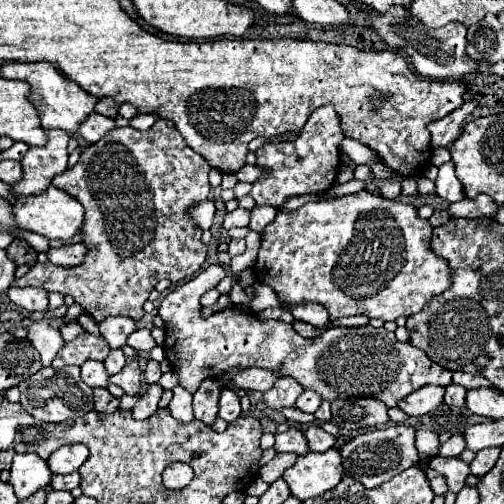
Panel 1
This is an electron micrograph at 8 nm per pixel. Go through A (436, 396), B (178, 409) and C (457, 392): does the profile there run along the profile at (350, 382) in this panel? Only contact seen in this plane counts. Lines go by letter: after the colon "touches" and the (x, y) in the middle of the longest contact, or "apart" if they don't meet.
A: touches (418, 388)
B: touches (186, 389)
C: touches (456, 383)

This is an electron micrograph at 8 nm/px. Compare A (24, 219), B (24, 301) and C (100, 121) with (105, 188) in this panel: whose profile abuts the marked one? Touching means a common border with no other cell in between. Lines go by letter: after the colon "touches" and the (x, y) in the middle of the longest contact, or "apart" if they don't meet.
A: touches (76, 199)
B: touches (30, 286)
C: touches (100, 138)

